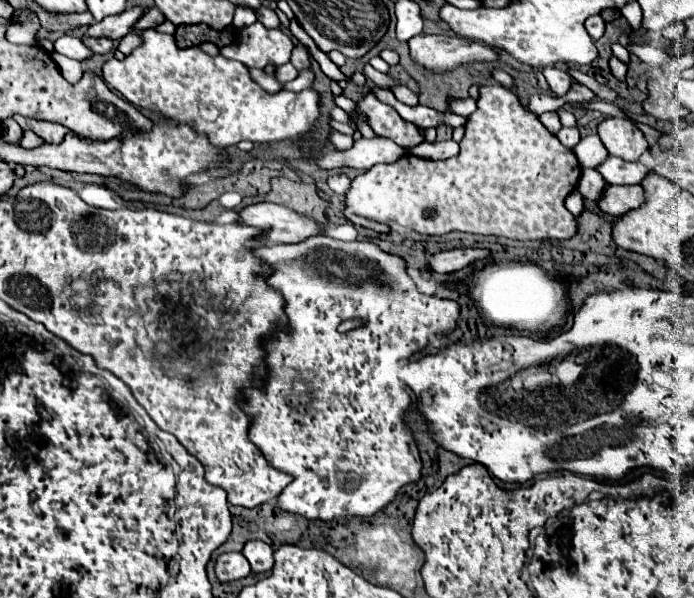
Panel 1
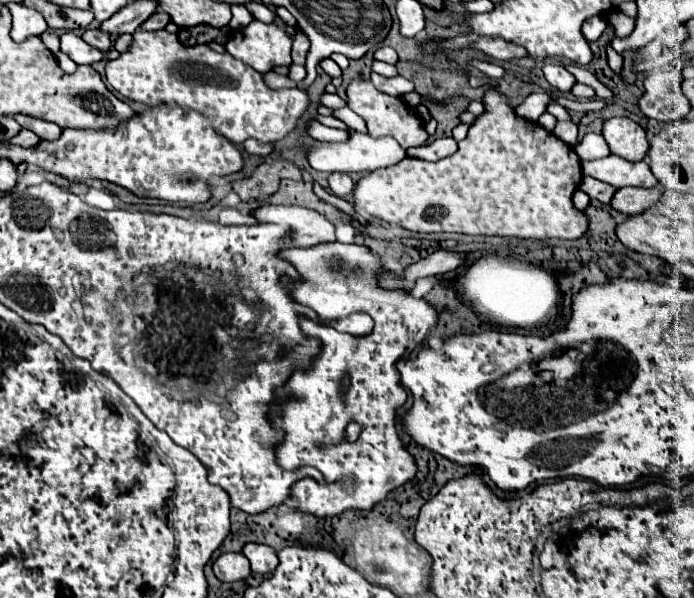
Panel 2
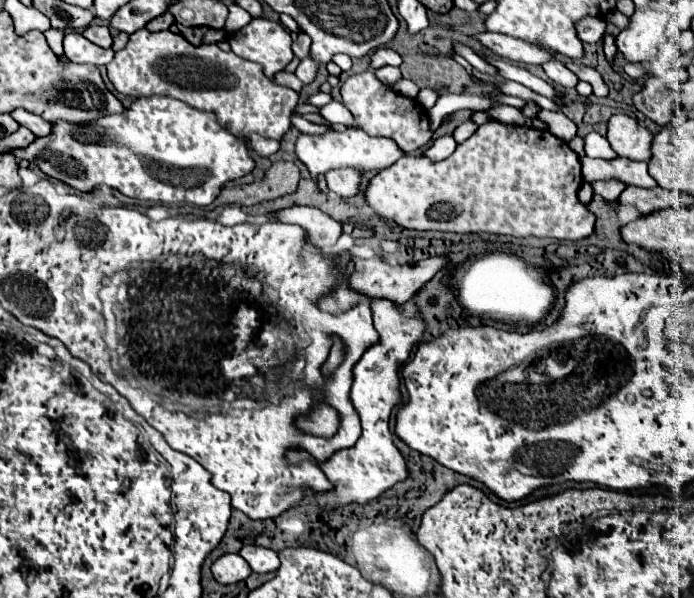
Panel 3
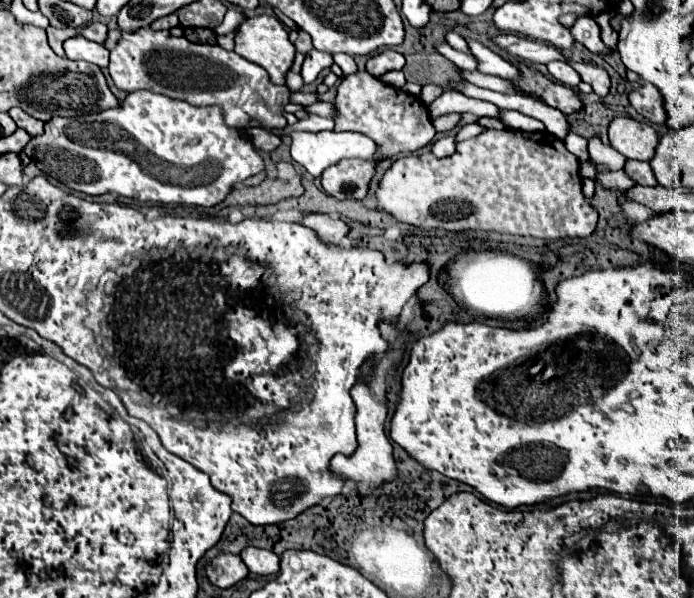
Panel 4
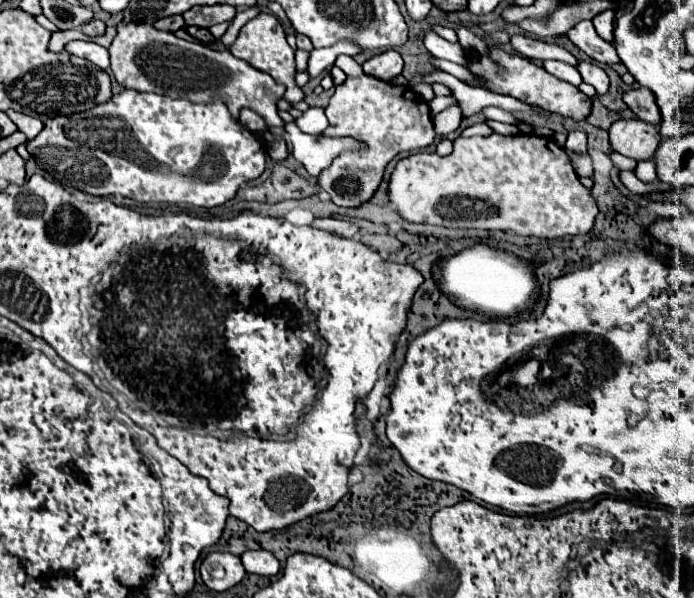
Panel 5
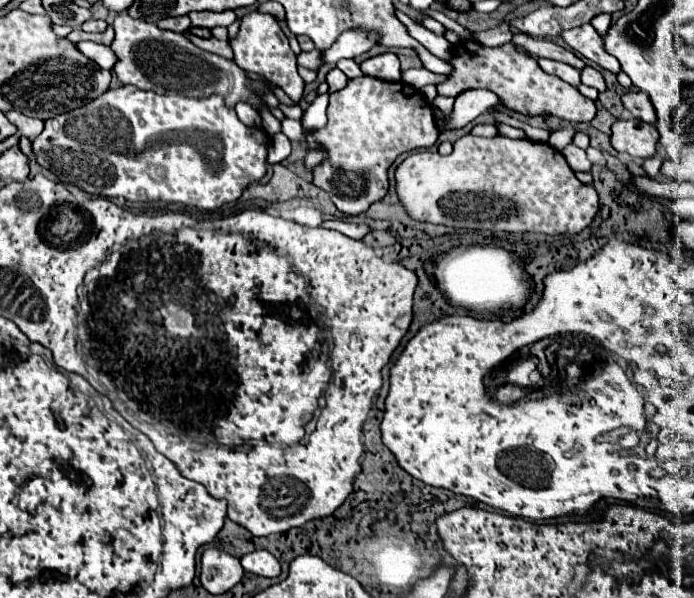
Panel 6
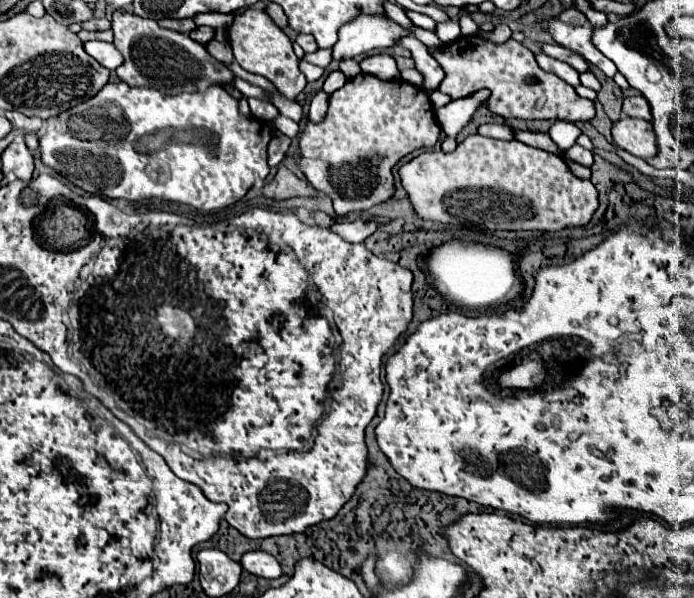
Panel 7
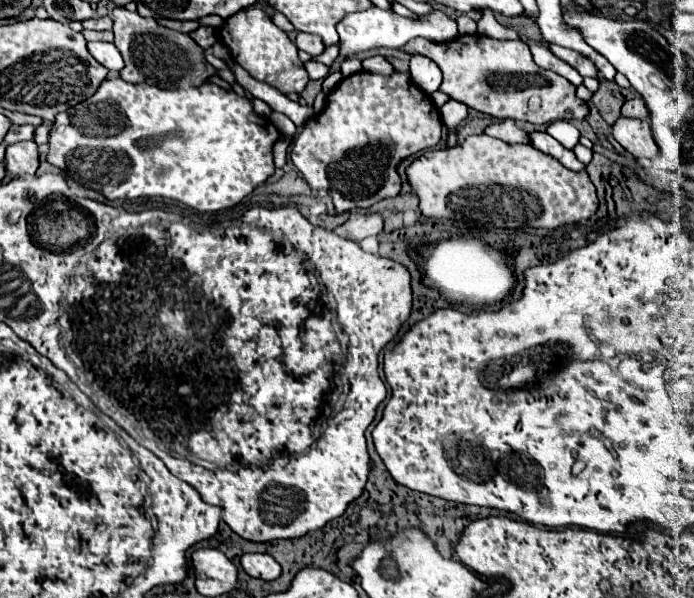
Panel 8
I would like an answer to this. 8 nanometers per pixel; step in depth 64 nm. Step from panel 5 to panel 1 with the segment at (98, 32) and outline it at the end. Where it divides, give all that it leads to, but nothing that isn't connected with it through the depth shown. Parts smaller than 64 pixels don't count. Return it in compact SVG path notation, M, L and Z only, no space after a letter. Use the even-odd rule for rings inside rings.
M82 36L82 42L94 52L94 54L106 54L112 50L112 40L110 38L92 38L92 36Z

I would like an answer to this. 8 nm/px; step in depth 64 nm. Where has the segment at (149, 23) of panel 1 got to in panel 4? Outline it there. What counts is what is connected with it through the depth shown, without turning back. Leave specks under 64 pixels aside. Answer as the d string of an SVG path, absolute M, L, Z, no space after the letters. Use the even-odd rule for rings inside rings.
M170 14L170 16L164 16L164 18L158 18L158 20L152 22L152 28L154 28L154 30L170 30L170 28L174 28L174 26L180 26L176 14Z

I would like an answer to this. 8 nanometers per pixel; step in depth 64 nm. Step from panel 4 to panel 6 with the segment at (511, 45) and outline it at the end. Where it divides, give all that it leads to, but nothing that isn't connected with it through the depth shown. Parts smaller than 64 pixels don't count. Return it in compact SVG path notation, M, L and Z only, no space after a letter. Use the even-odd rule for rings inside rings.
M517 32L513 35L512 42L518 46L518 48L524 48L528 54L532 54L534 58L550 58L550 60L558 60L558 62L566 62L578 70L582 70L586 64L582 62L582 58L578 58L574 52L554 44L554 42L548 42L548 40L542 40L542 38L532 38L524 32Z

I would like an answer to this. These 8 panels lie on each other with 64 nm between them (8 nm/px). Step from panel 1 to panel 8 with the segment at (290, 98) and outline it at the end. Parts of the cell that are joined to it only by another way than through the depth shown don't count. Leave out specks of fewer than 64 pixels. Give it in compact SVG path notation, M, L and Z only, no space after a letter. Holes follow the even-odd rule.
M114 8L114 44L120 50L126 66L120 70L120 76L128 82L148 82L160 88L186 88L186 86L200 86L206 82L208 76L216 74L216 70L204 60L204 50L188 36L170 28L160 26L152 18L144 18L138 12L128 12L126 8Z

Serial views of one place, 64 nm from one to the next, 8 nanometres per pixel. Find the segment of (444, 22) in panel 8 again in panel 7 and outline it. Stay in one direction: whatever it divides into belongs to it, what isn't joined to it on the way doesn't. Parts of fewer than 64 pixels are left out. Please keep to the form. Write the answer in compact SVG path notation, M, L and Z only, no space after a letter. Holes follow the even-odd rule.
M360 14L338 30L334 60L356 58L374 48L396 46L404 36L412 36L412 30L390 20L386 14ZM448 20L448 22L438 22L436 28L434 28L434 34L436 34L444 44L450 44L452 40L460 38L460 26L458 26L458 22L452 22L452 20Z

